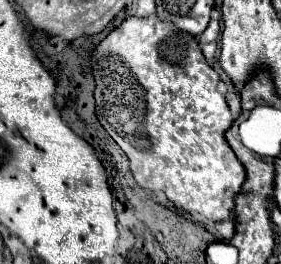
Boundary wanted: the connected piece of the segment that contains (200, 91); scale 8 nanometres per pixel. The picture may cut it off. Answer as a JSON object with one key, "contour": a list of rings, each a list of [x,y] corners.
{"contour":[[[149,16],[149,18],[127,18],[121,26],[117,26],[95,50],[93,50],[93,76],[95,76],[95,112],[97,118],[101,122],[101,126],[107,130],[107,134],[119,144],[119,148],[127,154],[129,162],[131,162],[131,172],[135,182],[145,188],[145,190],[153,190],[153,192],[165,192],[165,196],[175,204],[175,208],[187,212],[187,214],[199,214],[211,222],[225,222],[231,216],[233,210],[233,200],[239,194],[241,184],[245,182],[245,170],[241,166],[241,162],[237,160],[237,156],[231,152],[231,148],[225,142],[225,132],[229,130],[229,126],[233,124],[233,116],[231,110],[225,102],[225,96],[217,90],[219,84],[219,76],[217,72],[205,62],[197,40],[187,34],[187,32],[179,32],[173,28],[173,24],[159,20],[157,16]]]}

